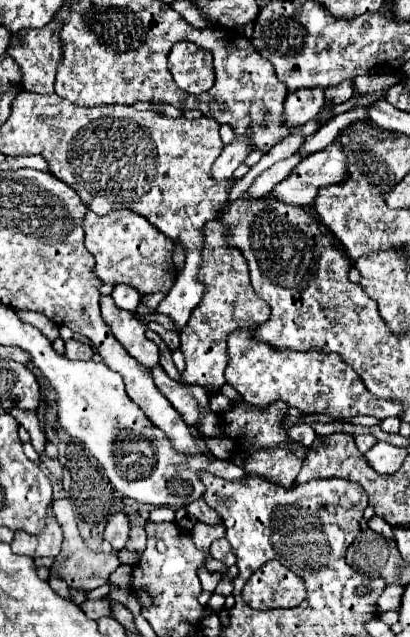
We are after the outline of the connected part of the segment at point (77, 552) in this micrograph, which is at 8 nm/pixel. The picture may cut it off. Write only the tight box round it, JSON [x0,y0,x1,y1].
[50,498,120,592]

